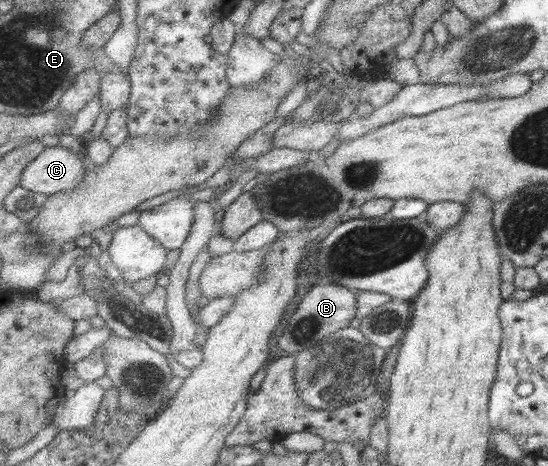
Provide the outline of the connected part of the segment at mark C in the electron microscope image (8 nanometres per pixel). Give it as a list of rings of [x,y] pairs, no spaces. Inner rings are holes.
[[[57,144],[47,146],[25,170],[21,185],[24,188],[47,194],[74,190],[87,176],[87,162],[80,153]]]

